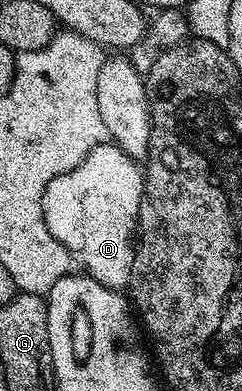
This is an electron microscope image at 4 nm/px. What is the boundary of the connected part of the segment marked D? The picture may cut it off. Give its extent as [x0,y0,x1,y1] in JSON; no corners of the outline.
[50,141,145,290]

